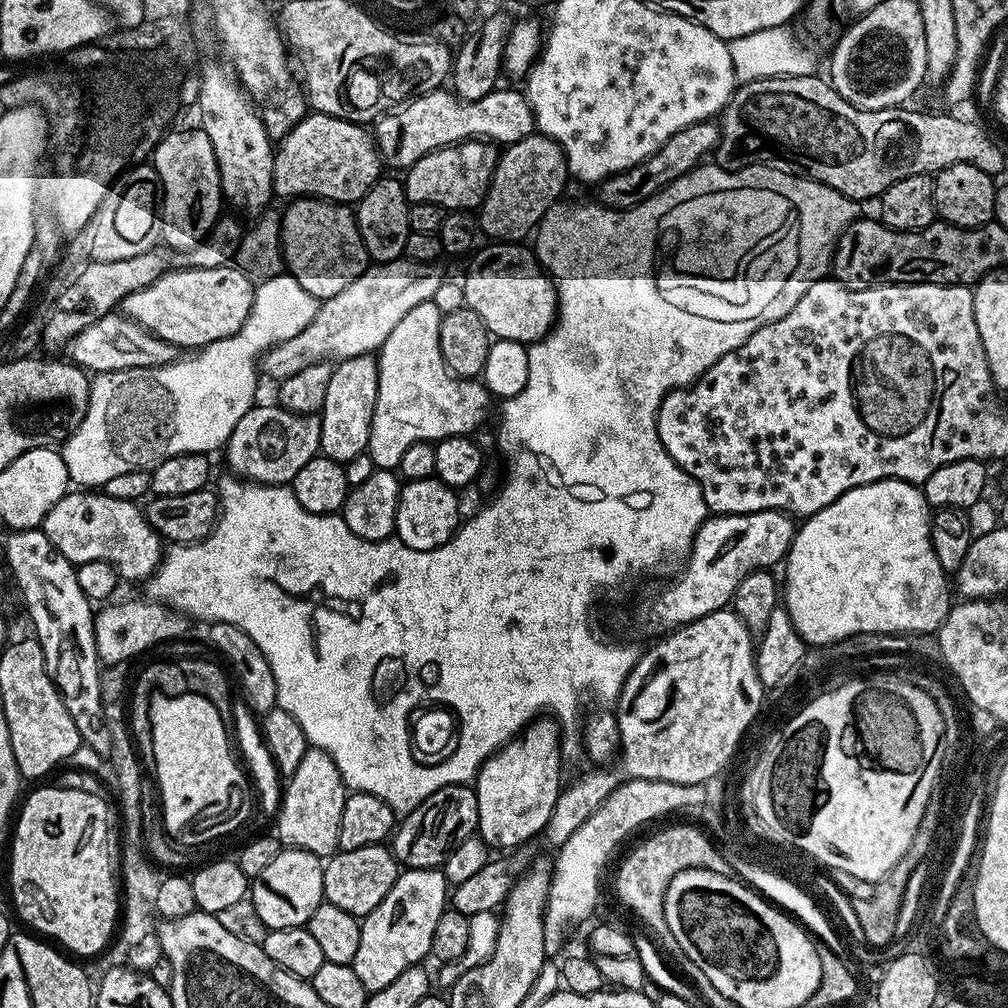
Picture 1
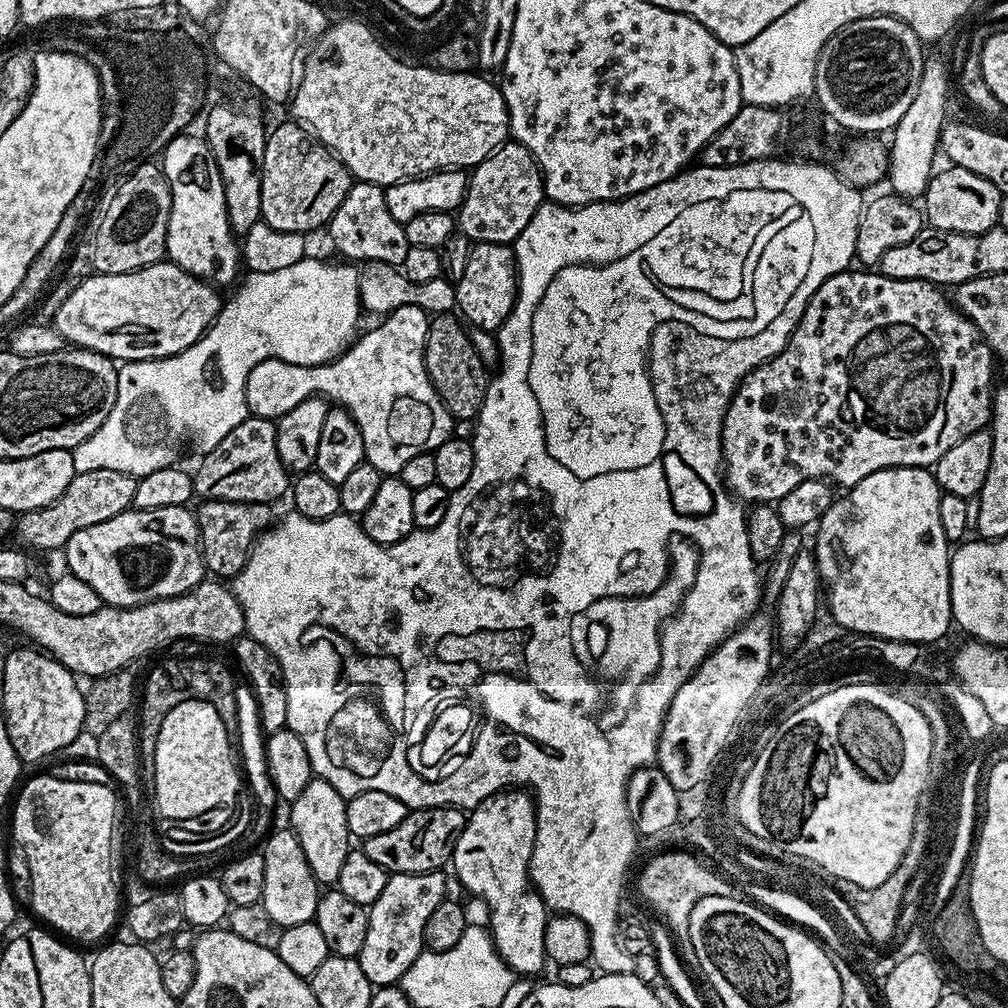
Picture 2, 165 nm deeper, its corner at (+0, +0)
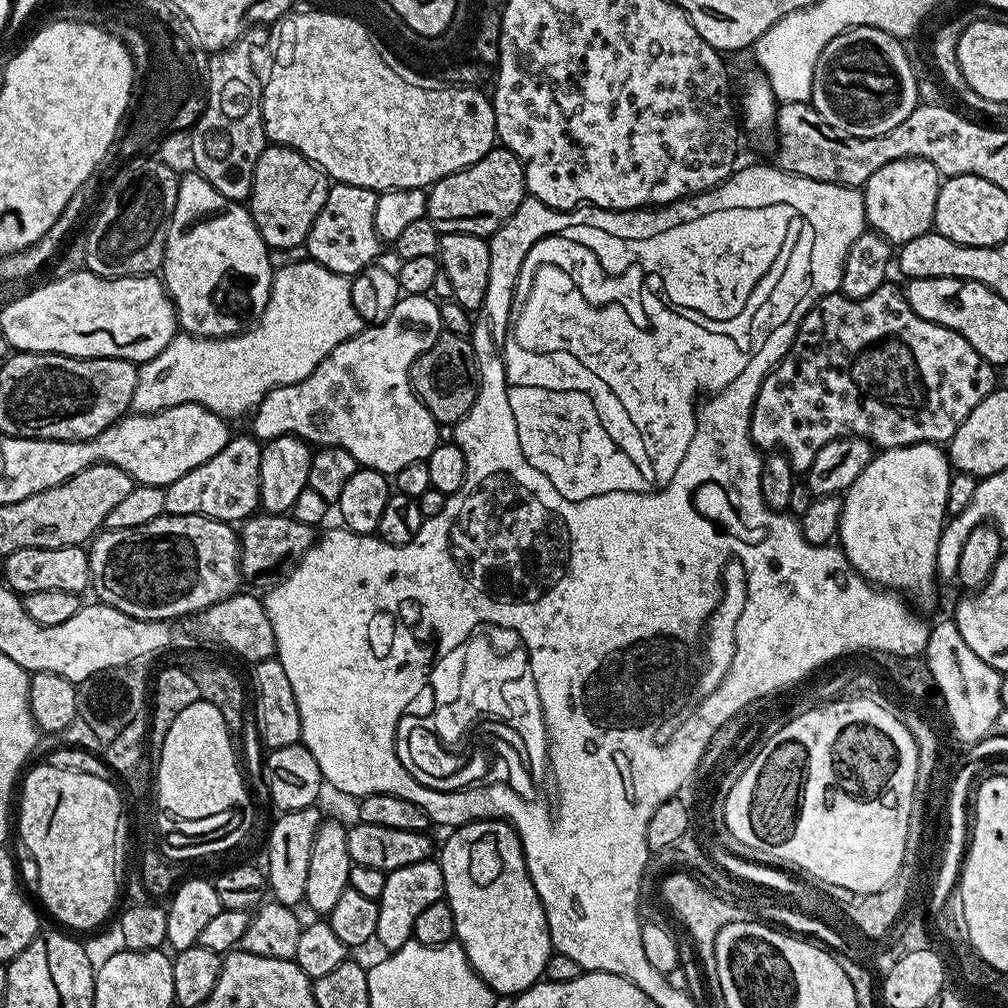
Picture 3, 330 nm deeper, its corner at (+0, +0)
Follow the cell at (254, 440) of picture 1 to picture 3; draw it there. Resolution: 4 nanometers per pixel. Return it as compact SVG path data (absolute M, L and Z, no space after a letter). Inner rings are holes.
M251 434L233 435L214 458L202 462L202 466L194 466L190 474L182 474L173 484L164 488L166 498L165 513L170 515L204 515L211 519L227 522L243 522L260 508L260 467L262 466L261 441Z

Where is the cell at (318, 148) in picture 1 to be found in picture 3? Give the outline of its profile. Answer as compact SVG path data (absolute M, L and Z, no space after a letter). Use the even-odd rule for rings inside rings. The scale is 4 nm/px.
M275 142L265 147L252 175L250 219L269 249L296 248L299 244L301 247L307 241L314 218L326 202L329 187L329 177L301 152Z

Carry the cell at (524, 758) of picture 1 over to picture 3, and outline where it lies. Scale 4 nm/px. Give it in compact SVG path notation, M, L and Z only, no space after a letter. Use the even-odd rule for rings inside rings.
M475 820L469 824L461 824L455 829L456 832L444 844L444 849L439 849L438 863L442 870L442 878L444 879L444 896L448 901L450 910L454 910L454 926L456 927L455 939L464 948L464 953L468 959L468 963L472 965L472 969L479 974L491 986L493 992L500 996L515 997L517 994L531 988L544 976L546 970L546 962L553 954L552 939L550 938L550 930L548 929L548 919L546 918L546 910L544 904L540 900L538 890L534 886L534 882L528 873L528 863L524 857L524 848L520 844L520 835L516 829L508 823L507 820Z

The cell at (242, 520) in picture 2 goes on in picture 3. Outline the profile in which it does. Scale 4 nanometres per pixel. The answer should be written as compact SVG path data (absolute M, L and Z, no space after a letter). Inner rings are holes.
M257 511L243 521L238 528L240 575L253 584L253 589L267 590L281 584L288 577L289 569L276 568L279 564L295 566L318 539L315 527L306 522L298 522L290 514L283 512Z

